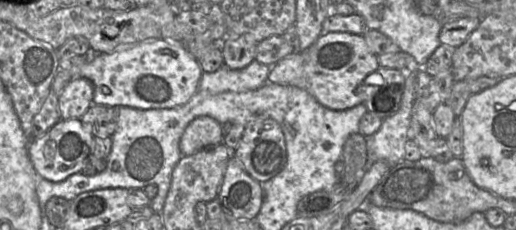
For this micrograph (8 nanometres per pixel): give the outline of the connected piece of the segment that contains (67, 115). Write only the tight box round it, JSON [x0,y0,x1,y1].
[59,77,94,120]

